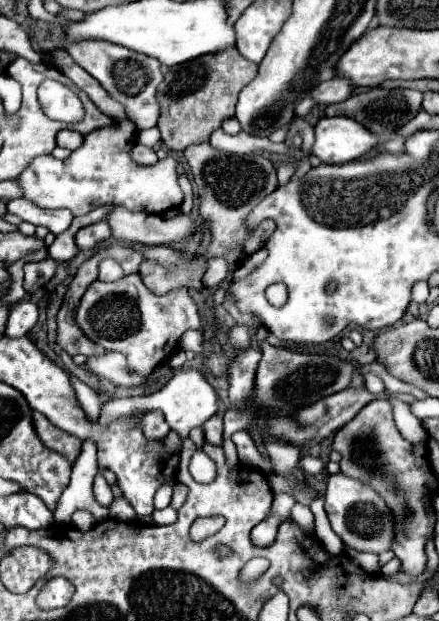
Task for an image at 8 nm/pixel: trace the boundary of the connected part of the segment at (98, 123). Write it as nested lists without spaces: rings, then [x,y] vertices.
[[[77,91],[77,95],[81,97],[81,101],[83,101],[87,113],[85,113],[85,119],[83,119],[83,121],[79,121],[79,123],[69,123],[69,127],[73,127],[75,131],[87,135],[89,131],[93,131],[93,129],[97,129],[97,127],[103,127],[103,125],[109,125],[109,123],[111,123],[109,117],[103,115],[83,91]]]

